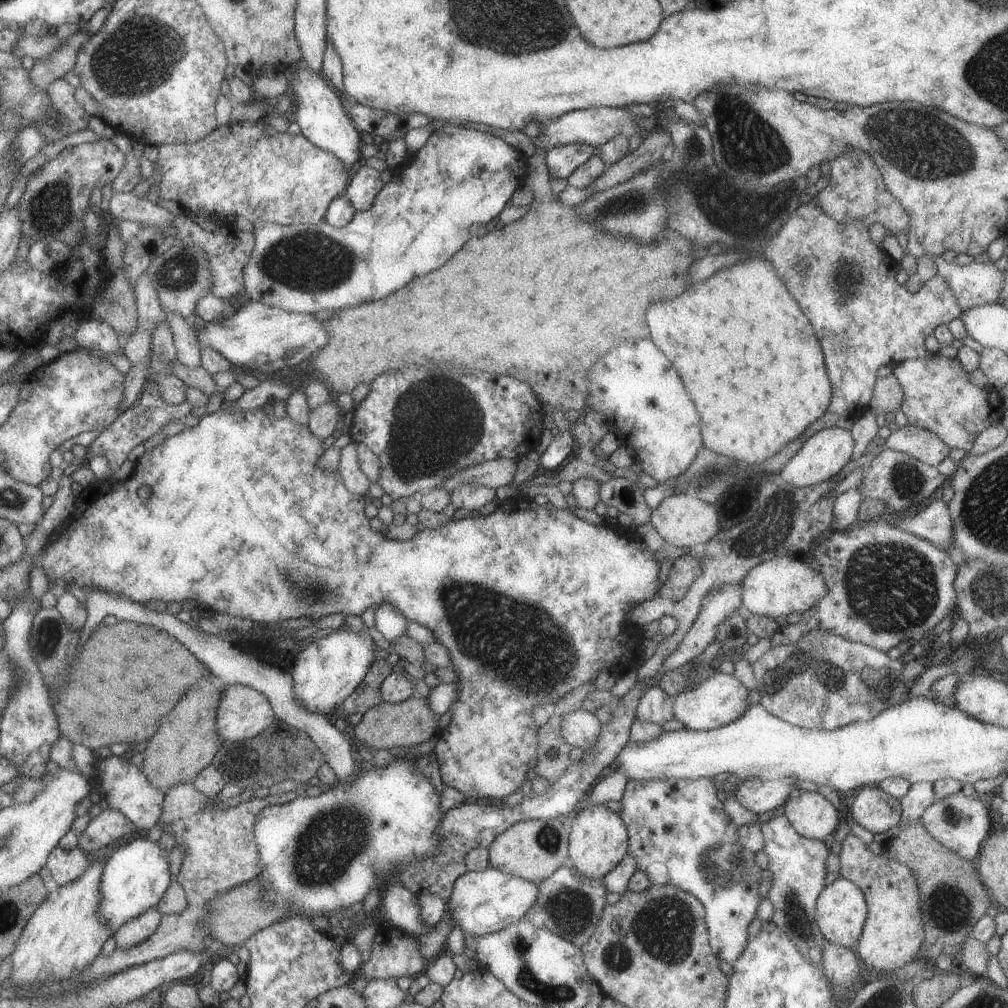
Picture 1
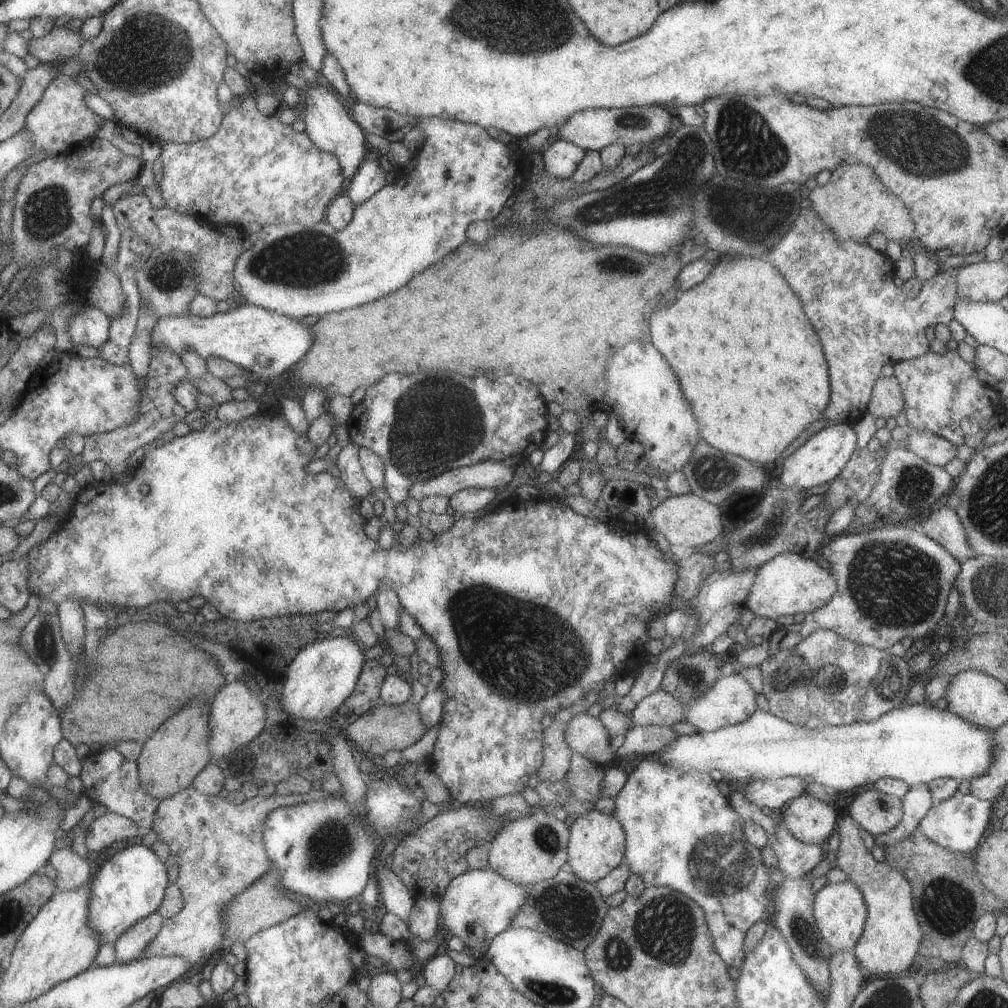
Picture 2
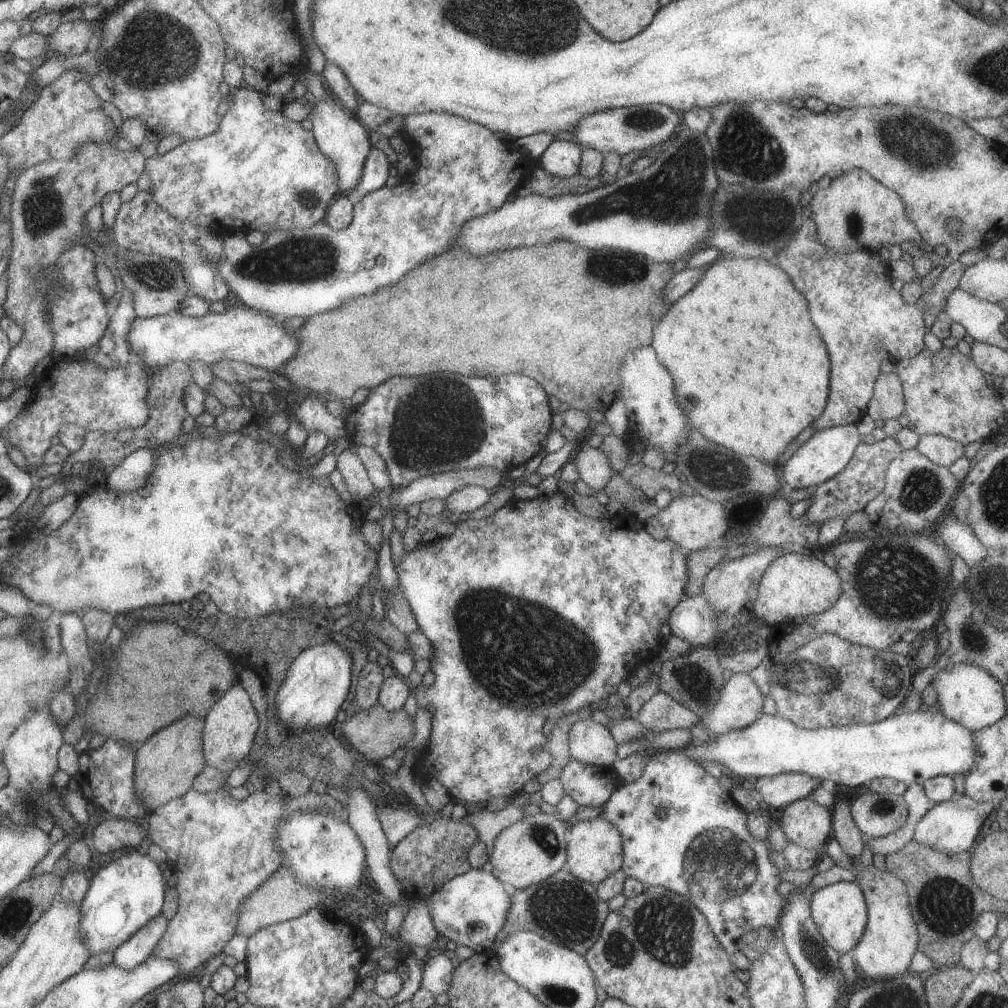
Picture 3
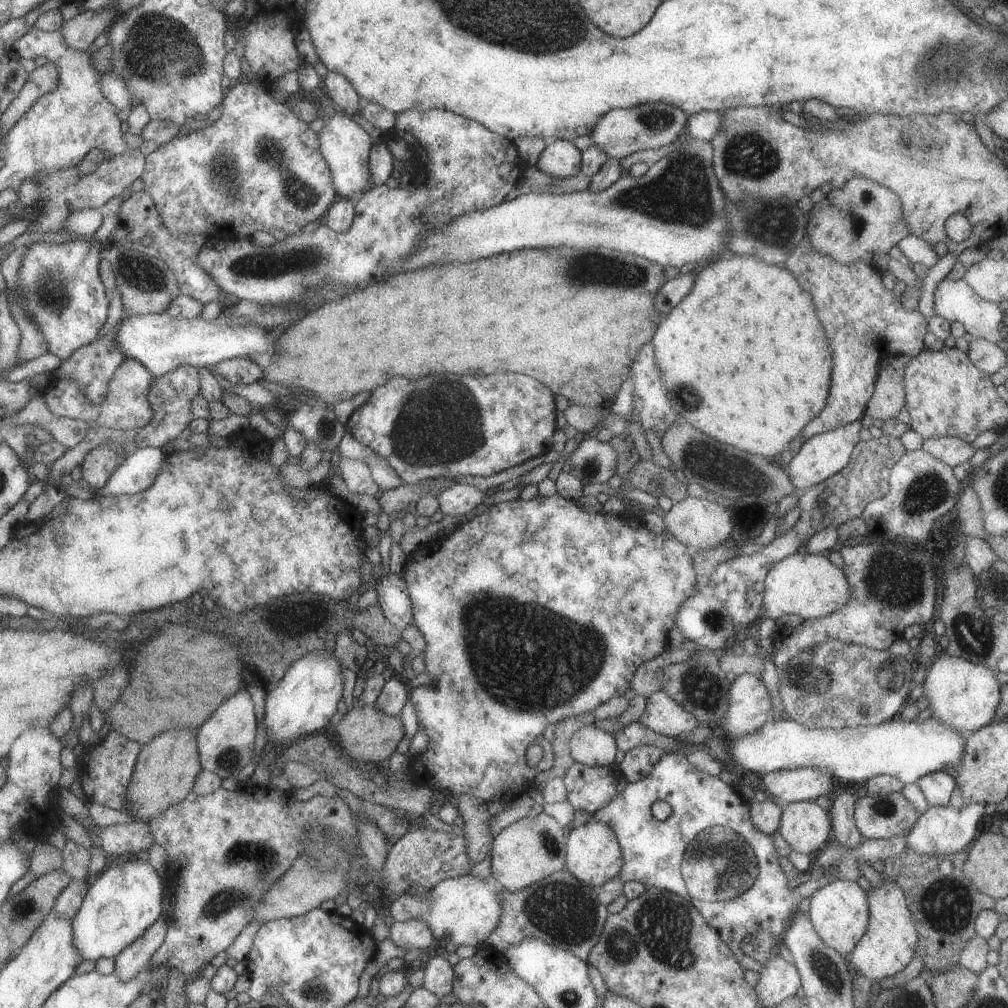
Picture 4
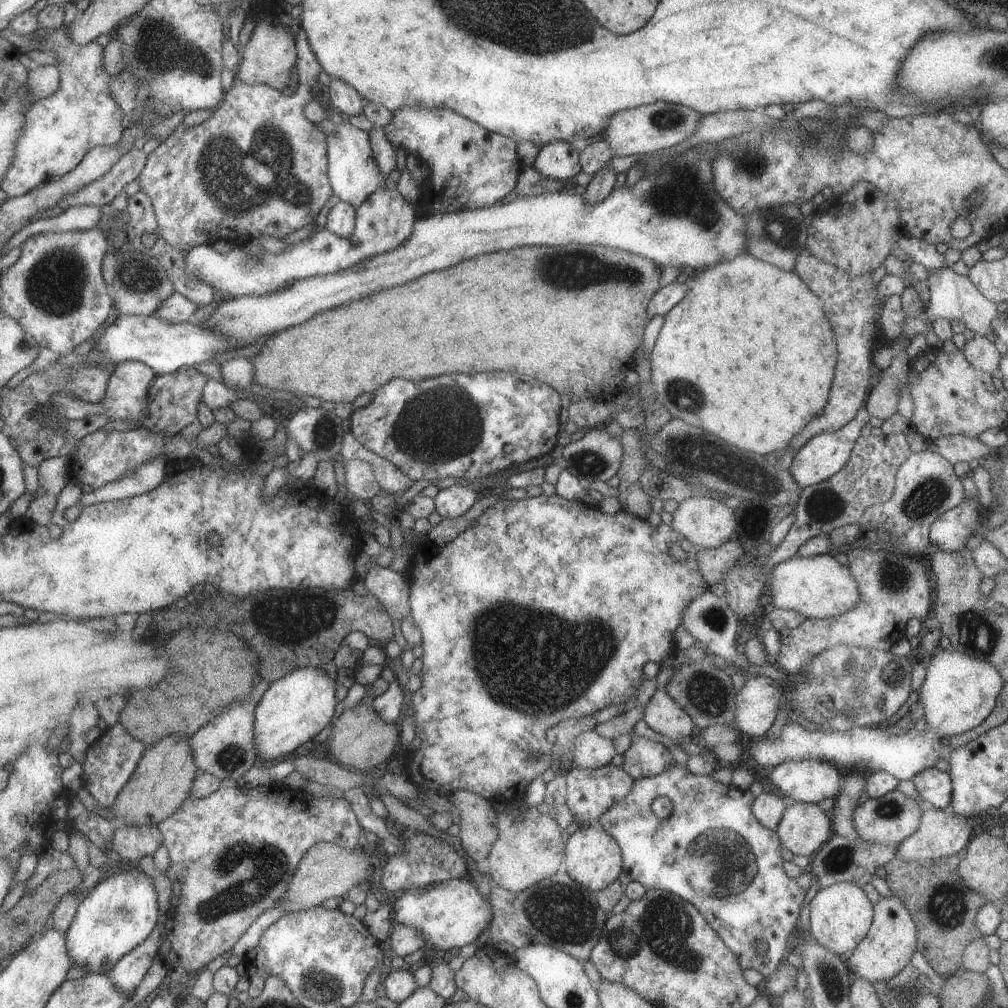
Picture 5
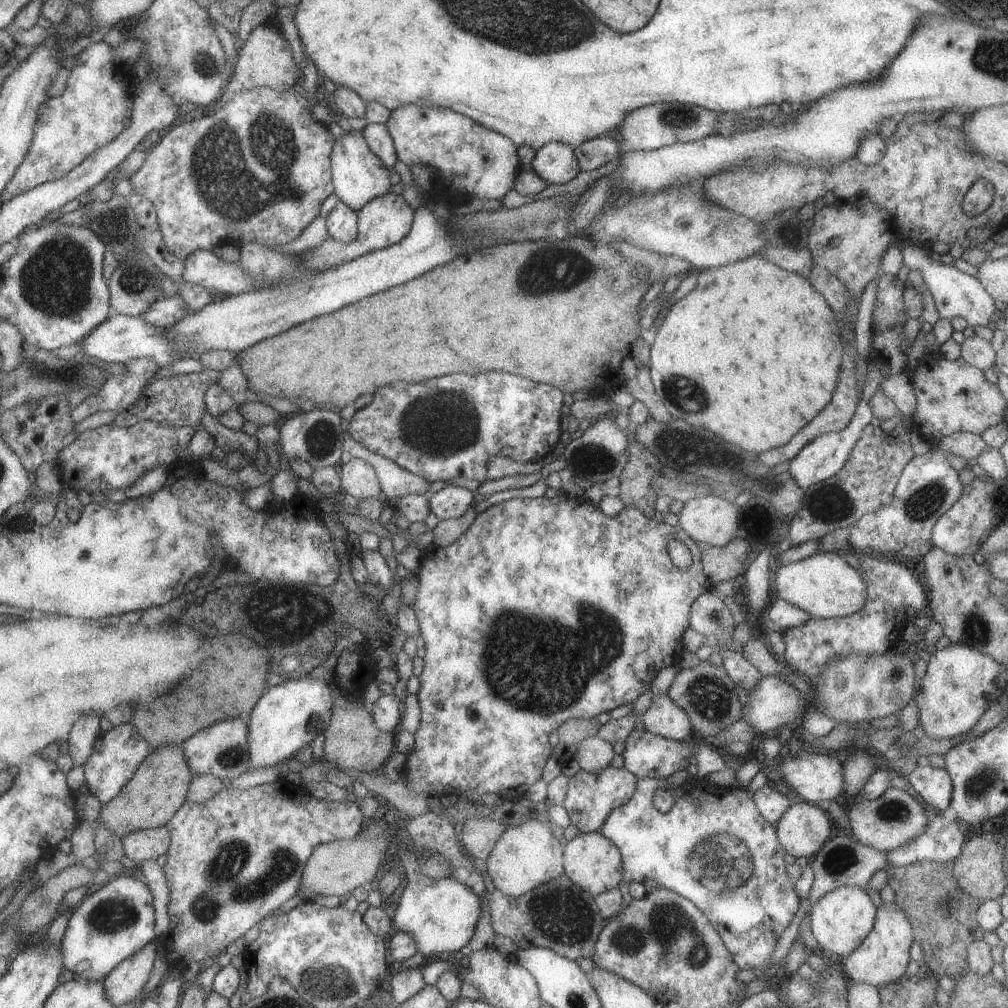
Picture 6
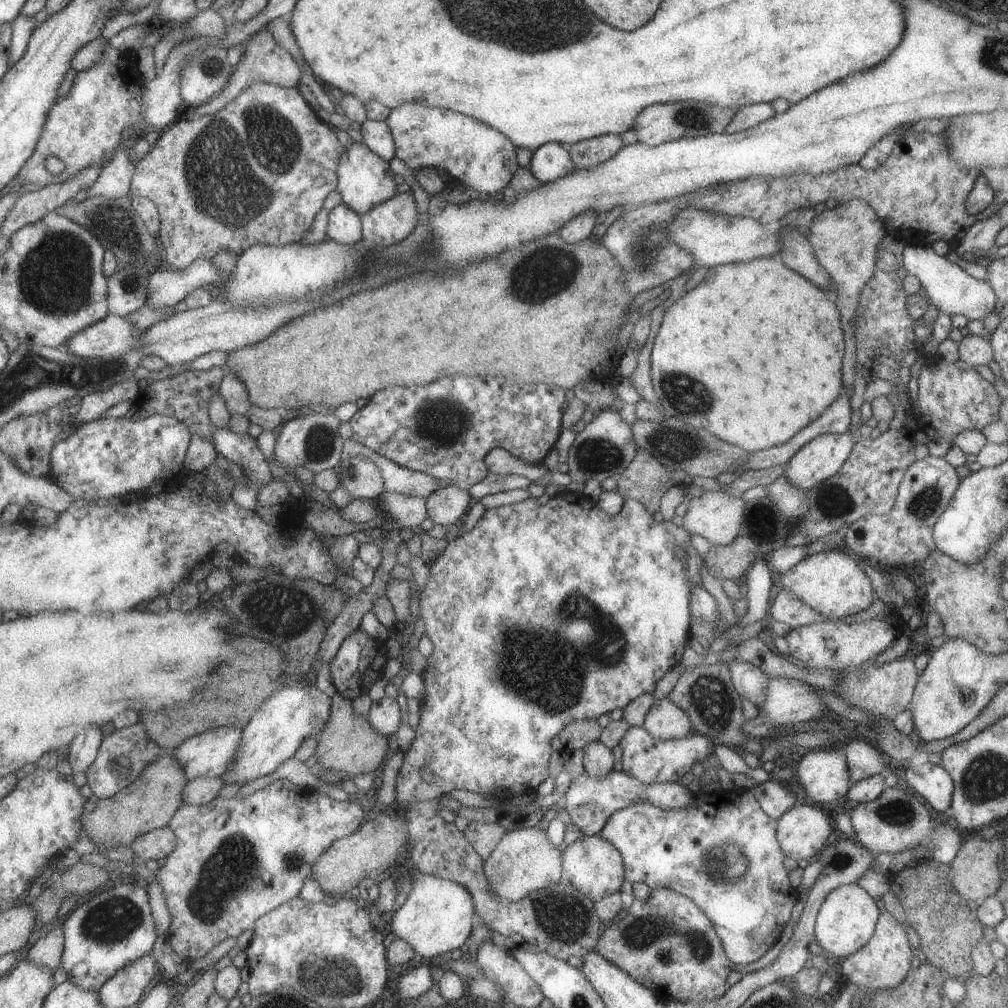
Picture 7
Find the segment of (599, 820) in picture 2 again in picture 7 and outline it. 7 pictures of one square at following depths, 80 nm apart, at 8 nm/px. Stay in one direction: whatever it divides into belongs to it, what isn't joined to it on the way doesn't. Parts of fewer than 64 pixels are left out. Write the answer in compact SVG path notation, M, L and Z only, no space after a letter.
M582 835L565 847L562 856L562 881L571 883L590 901L617 893L624 880L624 866L619 851L597 835Z

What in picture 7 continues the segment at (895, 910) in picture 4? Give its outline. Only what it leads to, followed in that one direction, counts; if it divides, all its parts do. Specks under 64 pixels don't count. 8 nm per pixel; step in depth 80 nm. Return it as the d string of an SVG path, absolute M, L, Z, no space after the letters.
M881 910L871 938L841 962L844 982L855 983L867 991L894 989L907 976L913 954L903 926L886 910Z

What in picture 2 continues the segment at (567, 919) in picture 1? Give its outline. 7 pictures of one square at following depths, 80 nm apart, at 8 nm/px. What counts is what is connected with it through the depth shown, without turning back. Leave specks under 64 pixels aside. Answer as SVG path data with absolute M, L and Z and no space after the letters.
M559 870L552 878L530 885L527 902L519 908L510 926L529 928L555 938L571 948L584 951L601 927L608 906L595 883L581 881L572 873Z

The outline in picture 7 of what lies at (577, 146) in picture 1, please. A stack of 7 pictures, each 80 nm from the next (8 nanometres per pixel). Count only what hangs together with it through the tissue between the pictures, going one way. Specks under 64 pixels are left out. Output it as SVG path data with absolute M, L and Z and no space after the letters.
M548 142L532 151L529 170L540 184L551 182L575 169L563 144Z

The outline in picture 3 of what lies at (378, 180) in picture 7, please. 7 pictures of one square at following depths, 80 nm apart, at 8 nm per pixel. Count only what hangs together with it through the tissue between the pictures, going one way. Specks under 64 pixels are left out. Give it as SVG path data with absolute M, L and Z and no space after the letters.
M328 94L326 98L317 98L313 109L309 111L312 122L311 134L321 154L335 167L336 183L341 194L348 194L359 182L365 159L372 147L364 126L355 116L345 110L335 98Z

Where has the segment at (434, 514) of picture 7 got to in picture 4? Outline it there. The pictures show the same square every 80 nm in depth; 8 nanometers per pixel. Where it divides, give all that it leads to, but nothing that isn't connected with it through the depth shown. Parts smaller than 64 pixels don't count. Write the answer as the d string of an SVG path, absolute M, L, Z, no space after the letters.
M454 484L443 489L435 498L438 500L438 510L444 516L459 516L471 512L480 504L485 495L472 485Z

